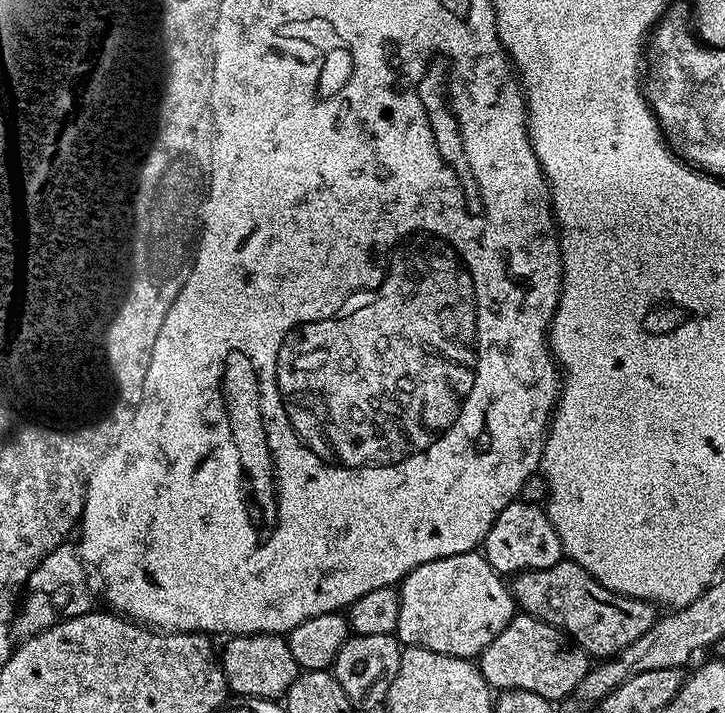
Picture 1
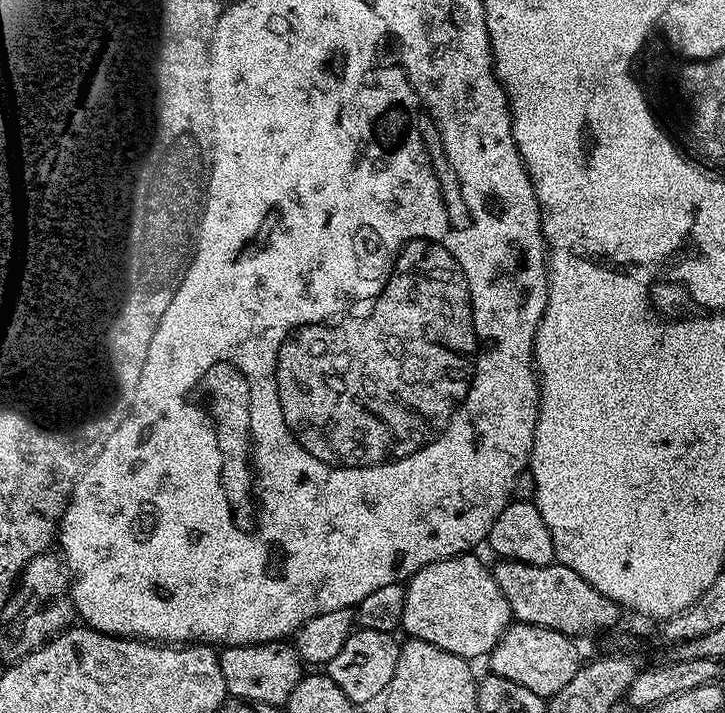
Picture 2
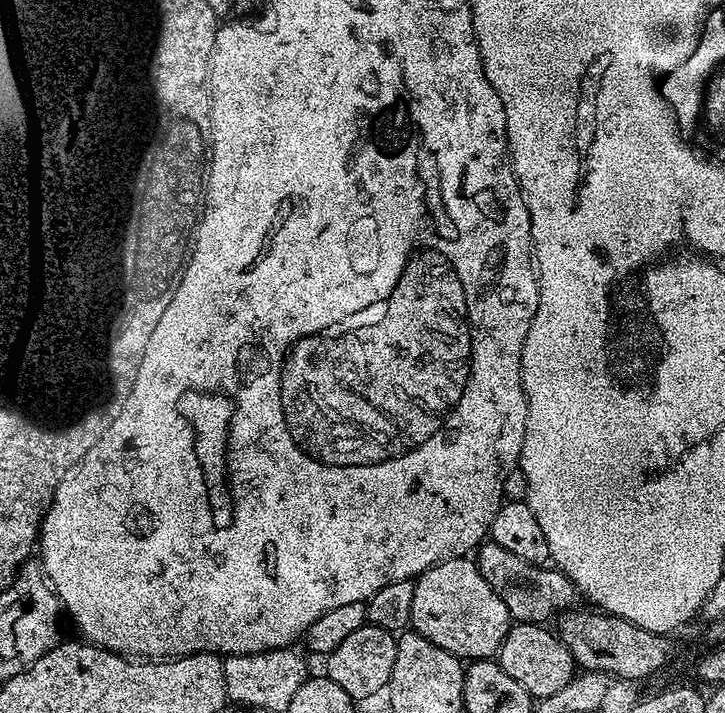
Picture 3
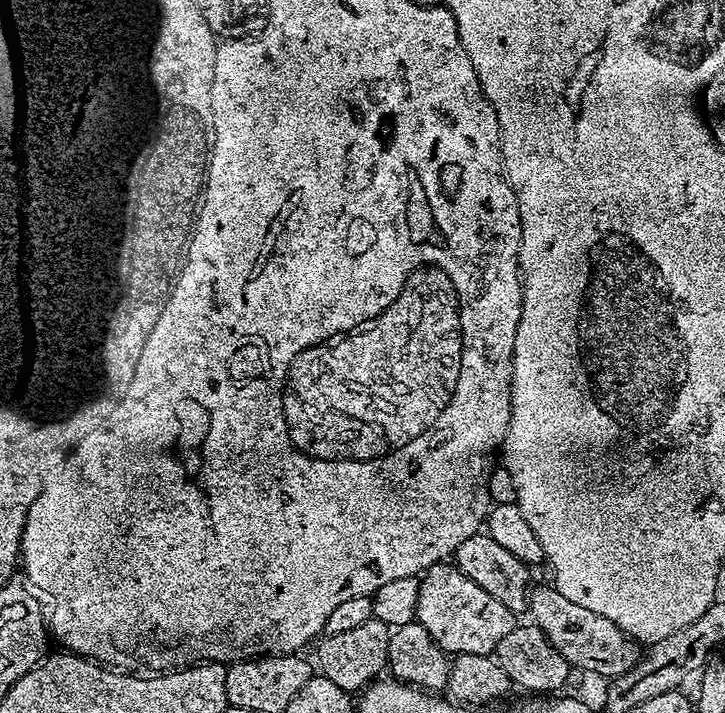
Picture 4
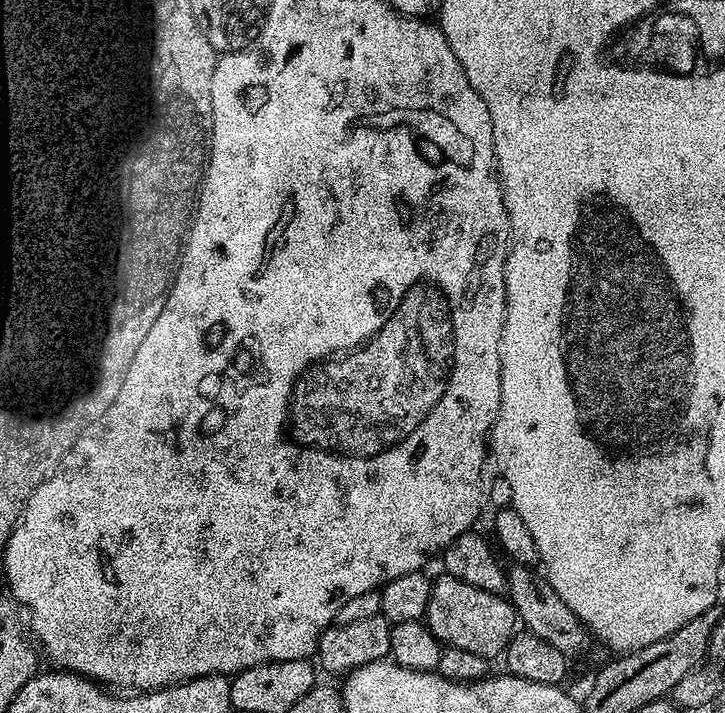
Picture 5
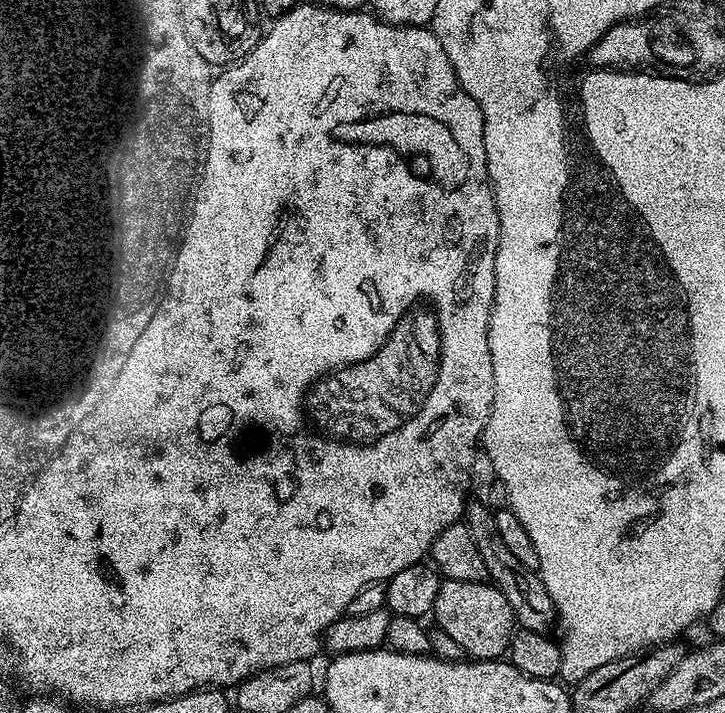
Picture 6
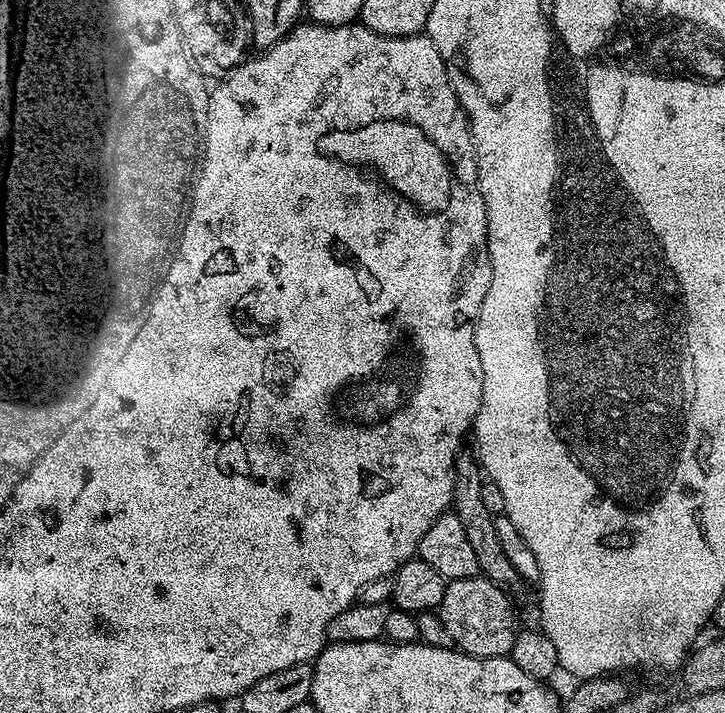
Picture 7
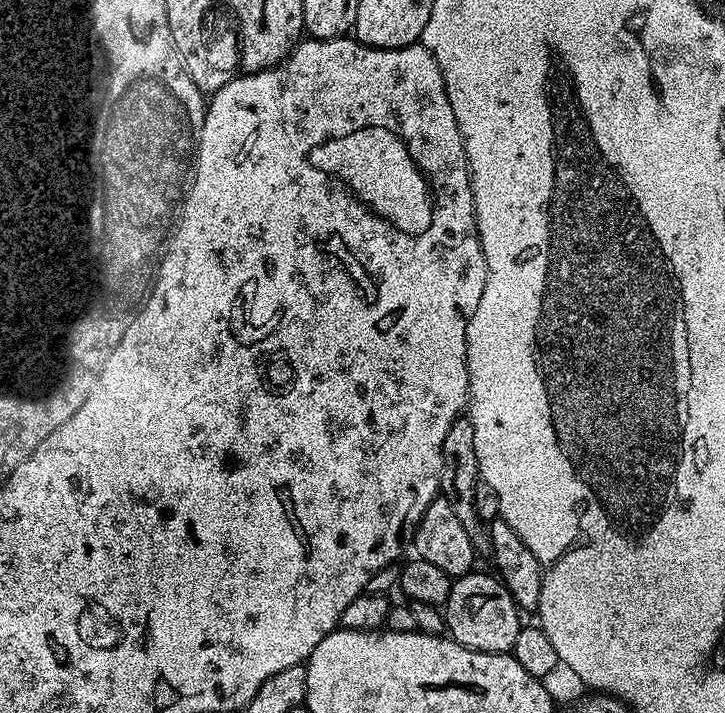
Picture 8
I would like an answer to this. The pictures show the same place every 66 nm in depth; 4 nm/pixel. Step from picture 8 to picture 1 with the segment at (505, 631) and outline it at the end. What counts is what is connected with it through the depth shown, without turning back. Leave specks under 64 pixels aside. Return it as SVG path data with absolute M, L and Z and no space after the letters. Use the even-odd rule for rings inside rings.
M479 551L454 554L418 566L398 585L400 605L394 633L396 639L401 645L410 648L429 648L447 656L479 657L484 648L490 646L490 642L494 642L498 634L502 634L502 630L512 621L517 611L509 585L500 580L503 580L501 573L493 570Z

